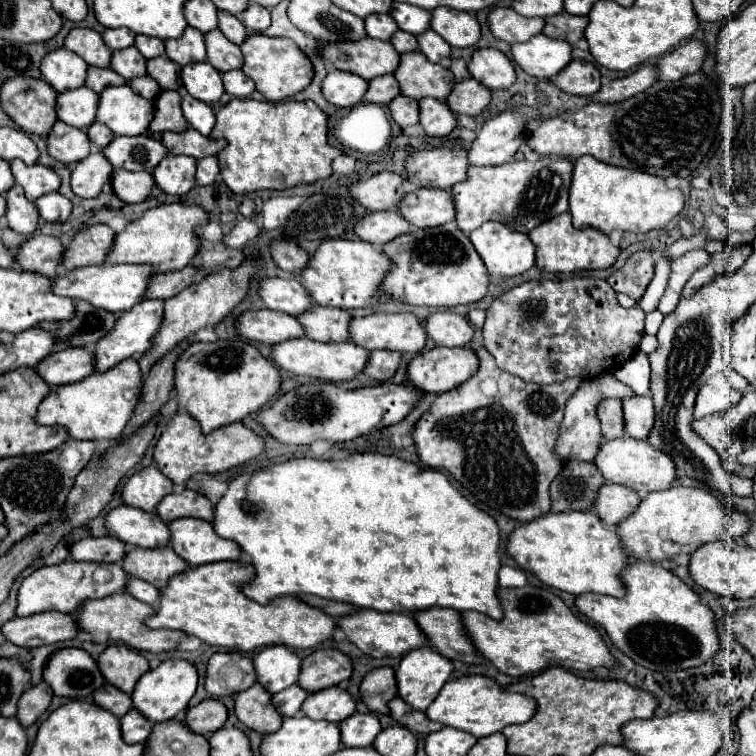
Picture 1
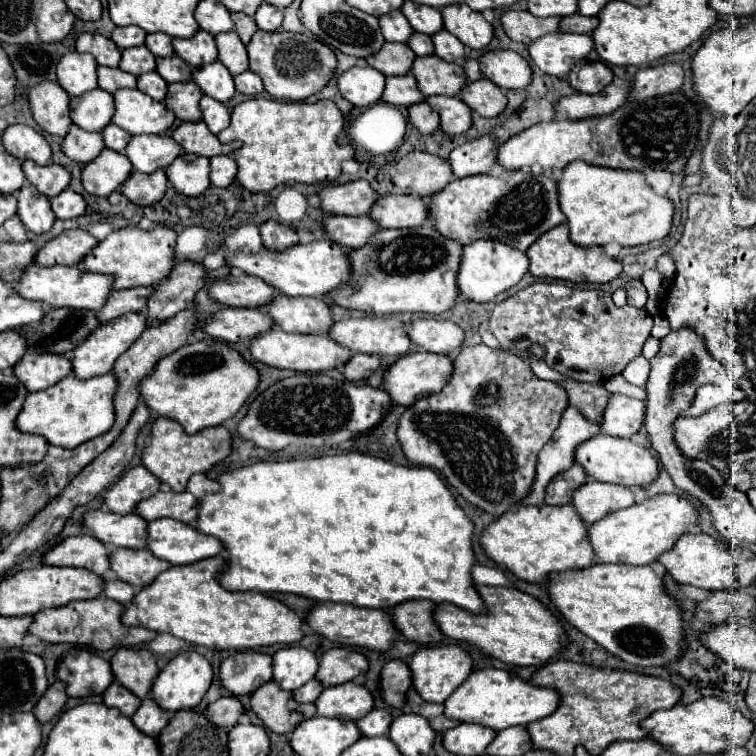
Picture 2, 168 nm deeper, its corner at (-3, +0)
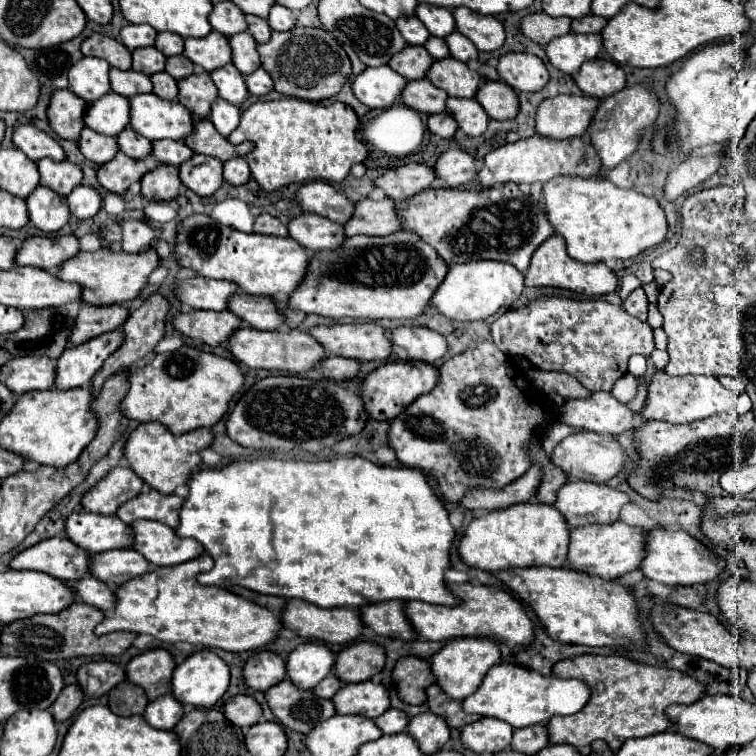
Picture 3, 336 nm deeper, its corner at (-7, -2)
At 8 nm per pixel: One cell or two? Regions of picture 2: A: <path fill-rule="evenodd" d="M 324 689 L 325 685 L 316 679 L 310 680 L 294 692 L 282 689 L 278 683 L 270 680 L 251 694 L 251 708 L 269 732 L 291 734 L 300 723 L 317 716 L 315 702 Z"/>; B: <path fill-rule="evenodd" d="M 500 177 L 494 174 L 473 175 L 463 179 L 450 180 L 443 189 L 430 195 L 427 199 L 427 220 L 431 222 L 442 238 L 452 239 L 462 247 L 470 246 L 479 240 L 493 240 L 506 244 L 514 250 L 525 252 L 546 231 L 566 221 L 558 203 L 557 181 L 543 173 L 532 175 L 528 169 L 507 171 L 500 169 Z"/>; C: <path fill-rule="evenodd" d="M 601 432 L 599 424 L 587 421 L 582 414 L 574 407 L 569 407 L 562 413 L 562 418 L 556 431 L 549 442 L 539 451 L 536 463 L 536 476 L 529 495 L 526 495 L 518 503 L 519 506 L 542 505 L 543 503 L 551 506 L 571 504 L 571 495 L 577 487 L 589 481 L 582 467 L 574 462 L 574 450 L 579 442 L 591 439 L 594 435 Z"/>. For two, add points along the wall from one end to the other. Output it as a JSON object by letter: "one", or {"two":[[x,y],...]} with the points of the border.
{"A":{"two":[[293,692],[293,696],[298,702],[314,703]]},"B":"one","C":{"two":[[575,464],[559,471],[547,483],[544,487],[544,502]]}}

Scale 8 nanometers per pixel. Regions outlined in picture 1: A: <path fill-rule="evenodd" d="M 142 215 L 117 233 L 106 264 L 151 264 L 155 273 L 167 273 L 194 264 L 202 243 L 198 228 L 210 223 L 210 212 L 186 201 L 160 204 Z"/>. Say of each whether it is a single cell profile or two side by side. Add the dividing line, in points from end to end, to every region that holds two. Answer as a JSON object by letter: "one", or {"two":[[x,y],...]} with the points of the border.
{"A":"one"}

